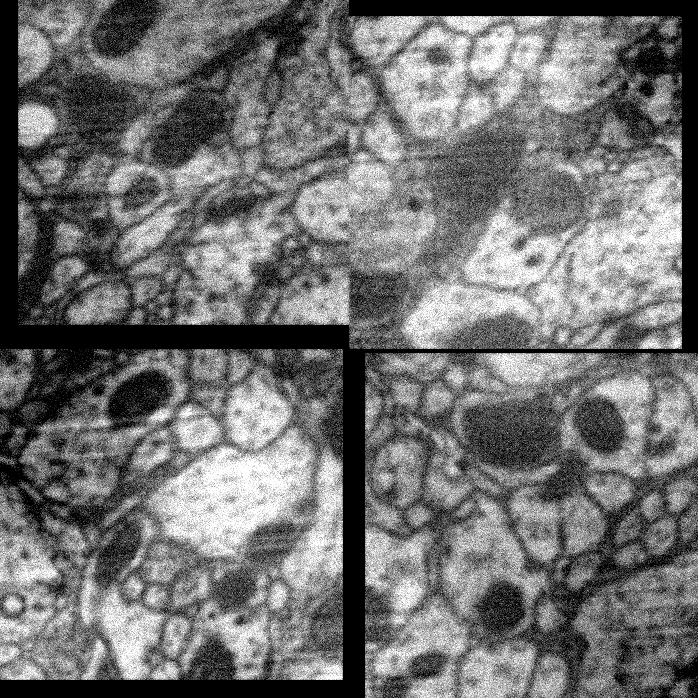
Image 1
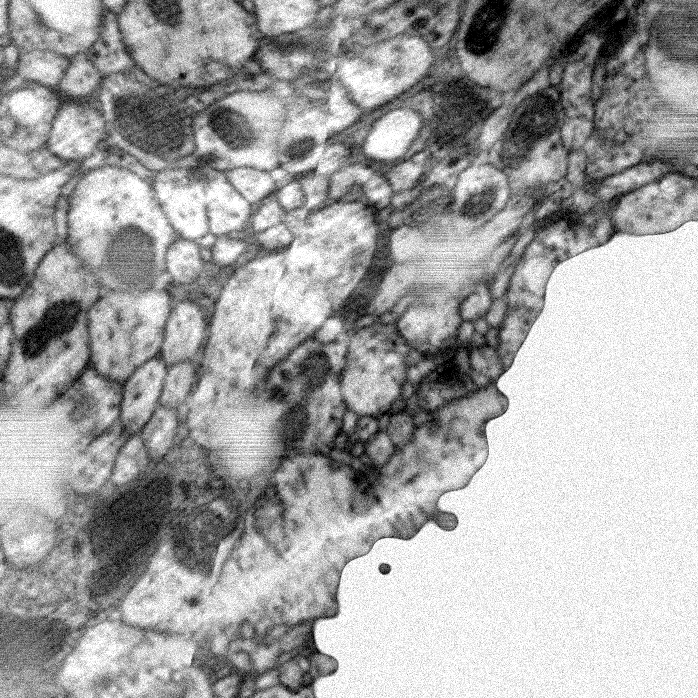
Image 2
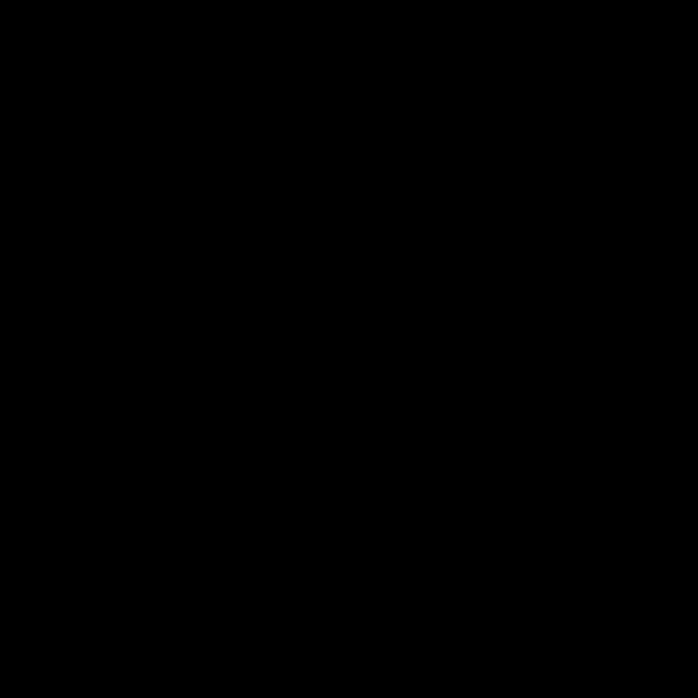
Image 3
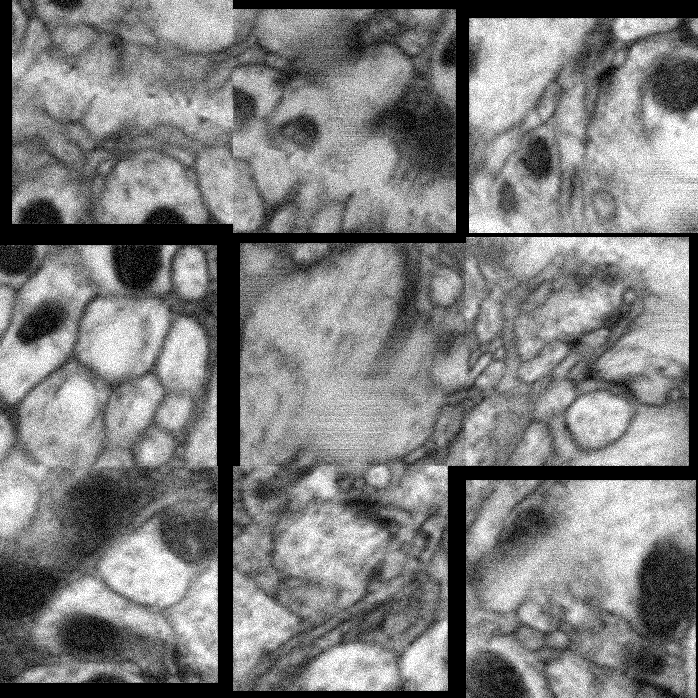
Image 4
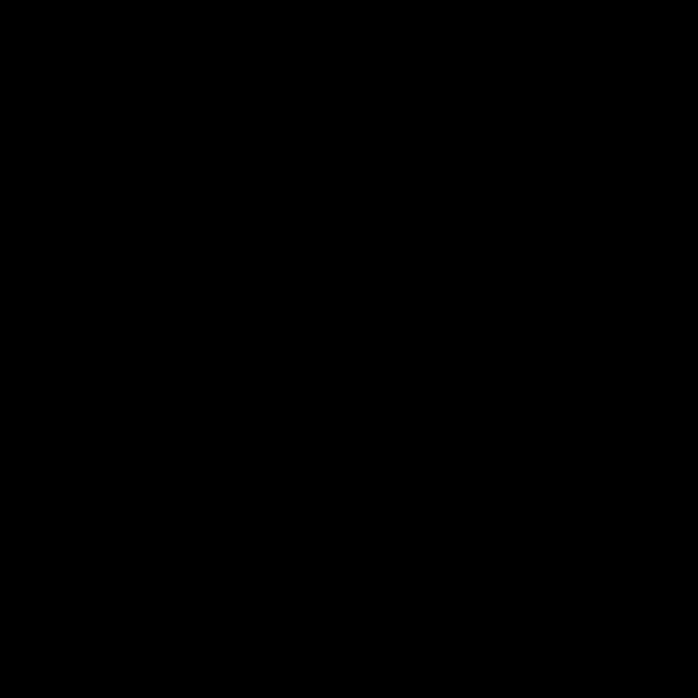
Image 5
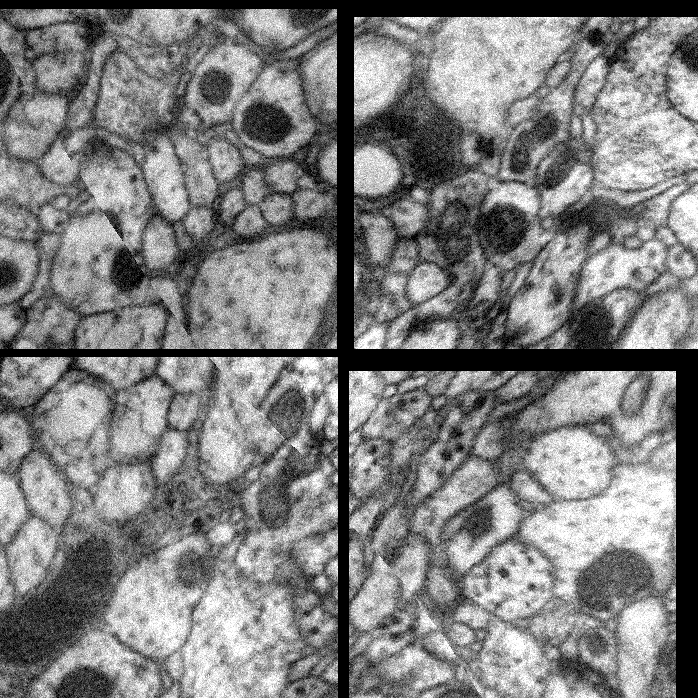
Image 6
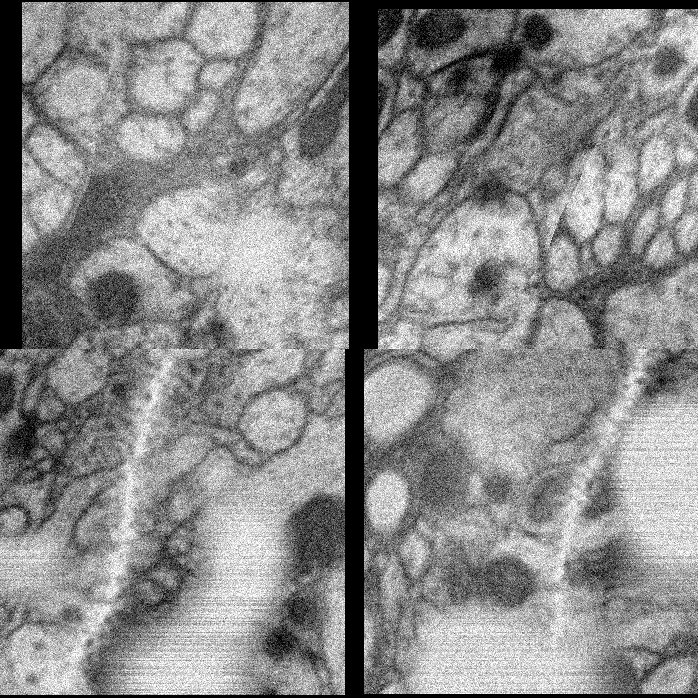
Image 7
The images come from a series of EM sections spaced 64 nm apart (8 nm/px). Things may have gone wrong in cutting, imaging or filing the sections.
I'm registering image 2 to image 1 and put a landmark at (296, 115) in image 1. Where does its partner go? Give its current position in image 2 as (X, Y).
(615, 119)

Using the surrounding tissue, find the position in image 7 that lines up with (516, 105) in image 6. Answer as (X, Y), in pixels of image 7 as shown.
(543, 447)

